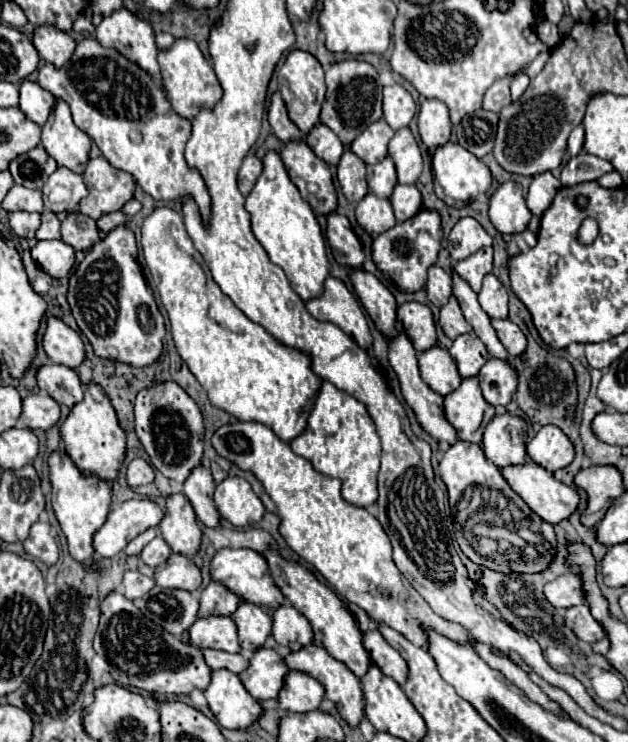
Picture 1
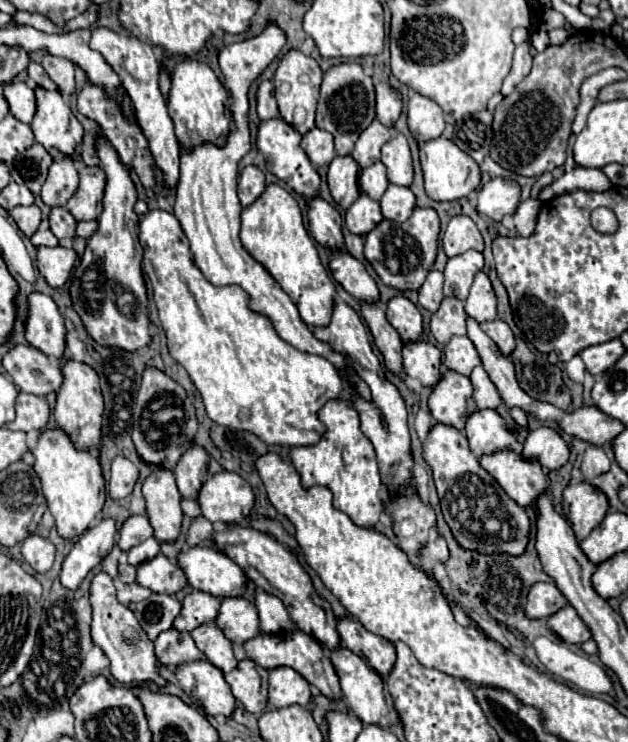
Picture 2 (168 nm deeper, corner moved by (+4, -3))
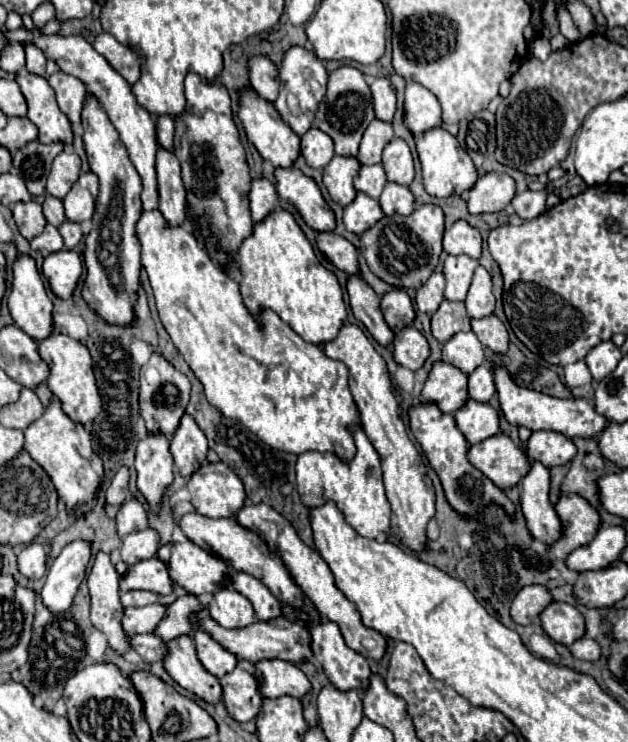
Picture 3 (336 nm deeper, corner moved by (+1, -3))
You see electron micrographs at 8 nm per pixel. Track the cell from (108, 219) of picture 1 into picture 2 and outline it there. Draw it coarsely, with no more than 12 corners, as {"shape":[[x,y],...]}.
{"shape":[[97,221],[77,223],[75,237],[89,239]]}

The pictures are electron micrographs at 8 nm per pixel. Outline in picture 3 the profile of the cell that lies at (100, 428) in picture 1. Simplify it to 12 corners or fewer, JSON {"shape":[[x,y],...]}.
{"shape":[[52,333],[38,347],[64,413],[90,425],[100,393],[88,349]]}

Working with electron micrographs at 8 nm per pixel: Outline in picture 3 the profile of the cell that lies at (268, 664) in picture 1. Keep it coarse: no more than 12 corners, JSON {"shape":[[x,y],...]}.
{"shape":[[238,661],[220,679],[224,705],[244,723],[264,701],[254,665]]}

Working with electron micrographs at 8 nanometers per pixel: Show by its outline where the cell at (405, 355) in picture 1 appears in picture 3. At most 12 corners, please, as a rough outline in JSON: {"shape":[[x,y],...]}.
{"shape":[[360,275],[348,277],[350,307],[372,337],[392,351],[380,297]]}

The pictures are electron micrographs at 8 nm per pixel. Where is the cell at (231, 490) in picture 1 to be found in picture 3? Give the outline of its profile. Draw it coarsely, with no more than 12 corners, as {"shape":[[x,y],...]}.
{"shape":[[224,463],[188,479],[192,505],[204,517],[234,517],[244,485]]}

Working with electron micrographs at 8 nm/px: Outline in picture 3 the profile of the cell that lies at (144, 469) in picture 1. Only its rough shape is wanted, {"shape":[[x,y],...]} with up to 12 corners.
{"shape":[[120,467],[106,491],[108,505],[122,505],[130,495],[128,467]]}

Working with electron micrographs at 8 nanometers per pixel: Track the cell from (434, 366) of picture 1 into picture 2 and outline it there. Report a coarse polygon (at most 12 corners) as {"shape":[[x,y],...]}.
{"shape":[[425,341],[403,347],[403,373],[433,387],[441,351]]}

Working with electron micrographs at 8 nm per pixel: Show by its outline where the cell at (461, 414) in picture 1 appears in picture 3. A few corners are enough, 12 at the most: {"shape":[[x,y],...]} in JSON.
{"shape":[[434,363],[422,397],[442,413],[468,401],[468,377]]}

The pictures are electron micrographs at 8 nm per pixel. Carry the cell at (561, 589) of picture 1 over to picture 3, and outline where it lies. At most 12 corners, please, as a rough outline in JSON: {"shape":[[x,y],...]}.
{"shape":[[544,585],[524,587],[512,601],[510,615],[530,625],[550,603]]}

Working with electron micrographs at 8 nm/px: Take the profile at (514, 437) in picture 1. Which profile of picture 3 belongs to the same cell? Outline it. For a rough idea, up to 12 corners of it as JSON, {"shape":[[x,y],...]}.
{"shape":[[468,399],[454,419],[470,445],[500,433],[498,411]]}

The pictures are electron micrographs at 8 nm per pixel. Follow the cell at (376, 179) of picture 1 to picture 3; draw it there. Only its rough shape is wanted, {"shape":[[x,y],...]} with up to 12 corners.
{"shape":[[362,165],[356,191],[380,197],[388,179],[382,165]]}

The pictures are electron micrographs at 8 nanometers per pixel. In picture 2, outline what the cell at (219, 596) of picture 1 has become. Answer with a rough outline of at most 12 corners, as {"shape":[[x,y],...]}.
{"shape":[[189,593],[173,629],[189,633],[217,617],[221,601],[209,593]]}

